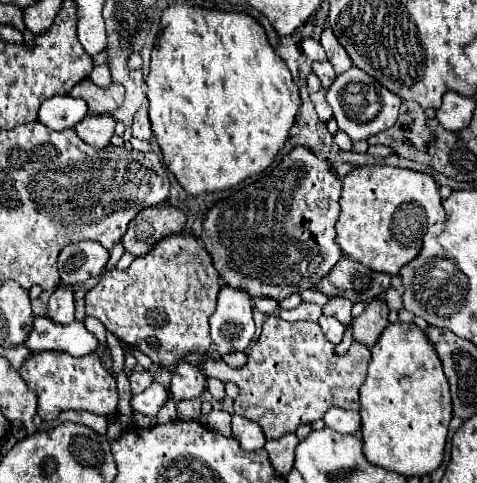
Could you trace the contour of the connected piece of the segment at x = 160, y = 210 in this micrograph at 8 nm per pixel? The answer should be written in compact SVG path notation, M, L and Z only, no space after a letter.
M167 202L143 208L131 222L123 236L123 246L133 256L147 254L161 238L181 232L187 218L181 208Z

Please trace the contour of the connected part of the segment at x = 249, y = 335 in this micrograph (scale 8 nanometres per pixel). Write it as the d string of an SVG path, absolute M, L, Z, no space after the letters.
M229 284L221 286L217 310L211 316L211 338L219 354L245 350L253 340L253 308L251 296Z

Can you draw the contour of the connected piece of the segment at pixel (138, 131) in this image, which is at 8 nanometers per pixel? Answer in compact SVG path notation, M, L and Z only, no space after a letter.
M145 108L135 114L131 128L133 128L133 136L139 138L139 140L151 140L153 138L153 130L151 130L151 124L149 124Z

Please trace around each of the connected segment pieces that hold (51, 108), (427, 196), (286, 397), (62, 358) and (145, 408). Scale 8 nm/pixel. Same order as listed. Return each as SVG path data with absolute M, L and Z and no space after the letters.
M53 96L45 100L39 108L39 122L43 122L51 130L73 128L79 120L87 116L87 102L73 96Z
M357 166L343 178L337 242L345 256L377 272L397 274L419 250L427 228L445 220L439 186L427 172L397 166Z
M267 316L263 322L261 338L255 342L251 350L247 350L247 364L243 368L229 368L223 360L213 362L211 354L209 356L189 356L189 362L193 364L201 362L203 372L207 376L235 382L239 386L239 398L235 398L235 414L257 422L263 428L265 438L273 440L287 432L295 432L301 424L311 424L323 418L323 414L333 406L339 406L345 410L359 410L359 388L363 386L365 376L367 376L367 366L371 362L371 350L353 340L349 350L343 356L339 356L335 354L335 344L323 336L321 328L315 322L309 322L309 320L285 322L279 316Z
M33 352L19 368L21 378L31 392L37 394L37 414L43 422L53 422L65 410L87 410L99 416L111 416L117 412L117 382L115 376L101 364L101 358L93 352L75 358L67 352Z
M153 382L145 392L131 398L131 406L133 406L133 410L137 410L141 414L155 416L159 412L159 408L169 402L169 398L171 398L169 390L163 384Z

